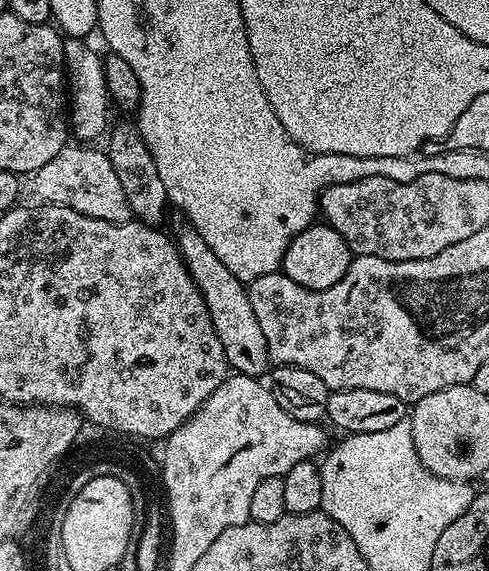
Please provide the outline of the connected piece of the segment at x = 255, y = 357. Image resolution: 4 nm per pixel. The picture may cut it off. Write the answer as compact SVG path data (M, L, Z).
M184 226L180 233L175 233L174 239L190 278L198 286L200 299L206 302L208 318L214 326L214 334L218 334L218 342L222 342L229 369L241 376L263 377L269 371L270 357L262 326L258 326L254 306L250 306L245 281L234 278L234 274L230 274L230 270L226 270L226 266L222 266L220 259L214 255L214 250L206 246L202 234L190 226Z

